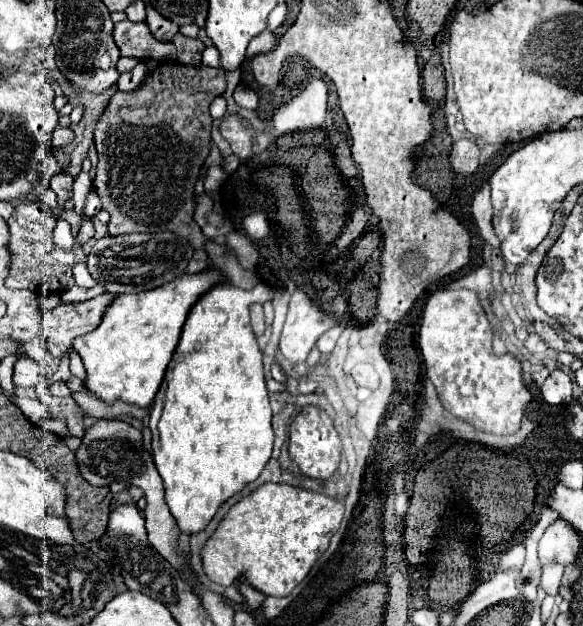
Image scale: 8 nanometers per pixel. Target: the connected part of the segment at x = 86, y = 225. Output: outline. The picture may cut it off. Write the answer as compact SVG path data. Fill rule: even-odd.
M83 218L83 222L81 222L81 230L79 230L77 240L79 240L81 244L85 244L87 240L91 240L91 238L93 238L93 234L95 234L95 228L93 228L91 218Z

